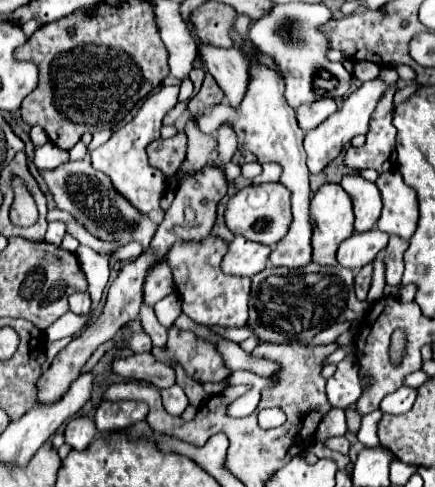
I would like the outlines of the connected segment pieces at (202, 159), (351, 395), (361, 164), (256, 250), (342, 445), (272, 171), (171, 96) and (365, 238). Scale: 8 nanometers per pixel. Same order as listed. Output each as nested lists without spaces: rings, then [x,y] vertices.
[[[188,119],[184,131],[188,135],[188,155],[186,155],[186,161],[182,163],[180,171],[176,173],[176,177],[180,173],[196,173],[196,171],[200,171],[208,163],[208,155],[216,147],[216,141],[210,135],[200,133],[194,121]]]
[[[348,353],[336,367],[336,373],[326,381],[326,397],[334,409],[348,409],[362,395],[362,385],[358,377],[358,363],[352,353]]]
[[[390,85],[382,95],[378,107],[372,113],[370,129],[366,143],[362,147],[348,147],[344,155],[344,165],[352,171],[376,169],[378,173],[386,173],[396,169],[396,127],[392,125],[394,113],[394,93],[398,85]]]
[[[234,237],[234,241],[228,243],[228,253],[222,259],[222,271],[226,275],[254,277],[266,267],[268,255],[270,255],[268,245],[254,243],[244,237]]]
[[[330,437],[330,439],[324,441],[324,445],[332,451],[340,451],[340,453],[348,453],[348,449],[350,449],[346,437]]]
[[[264,163],[262,173],[252,179],[254,185],[258,185],[258,183],[276,183],[276,181],[280,181],[280,165],[278,163]]]
[[[176,85],[162,87],[158,93],[150,95],[144,101],[144,105],[140,107],[140,111],[136,113],[136,117],[130,123],[116,129],[116,133],[112,135],[112,139],[108,143],[104,143],[92,151],[94,167],[104,171],[106,175],[110,175],[112,185],[144,215],[148,215],[152,209],[160,207],[158,203],[160,203],[160,197],[164,195],[164,189],[166,189],[164,175],[160,171],[156,171],[154,167],[150,167],[150,163],[148,163],[146,147],[154,139],[160,139],[162,119],[176,103],[178,103],[178,87]]]
[[[372,229],[366,233],[354,233],[348,241],[342,241],[338,251],[336,251],[336,259],[342,267],[348,269],[362,269],[364,265],[372,263],[374,257],[378,255],[380,249],[384,249],[388,243],[388,235]]]

